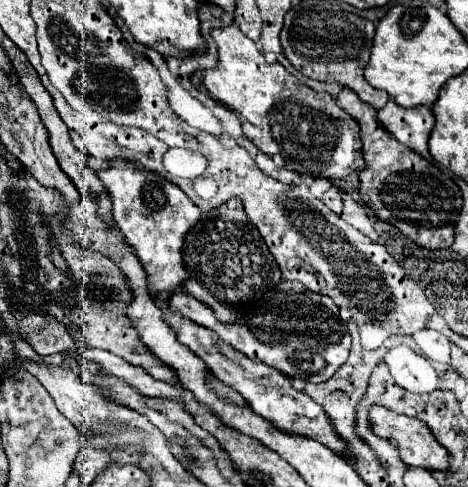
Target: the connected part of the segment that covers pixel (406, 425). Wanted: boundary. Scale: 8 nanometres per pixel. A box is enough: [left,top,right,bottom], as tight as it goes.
[370,407,448,471]

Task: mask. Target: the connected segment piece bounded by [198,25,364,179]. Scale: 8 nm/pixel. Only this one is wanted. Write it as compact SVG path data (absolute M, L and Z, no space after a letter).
M236 25L212 29L212 39L218 45L218 63L214 69L202 69L202 77L198 83L210 97L224 103L228 109L236 111L238 115L242 115L244 121L252 125L252 129L244 129L244 135L256 147L260 147L268 155L282 155L282 159L300 175L344 179L364 167L358 123L336 105L330 93L312 91L310 87L304 87L304 83L300 83L294 75L290 75L280 63L268 63L264 55L256 49L254 41L248 39Z

